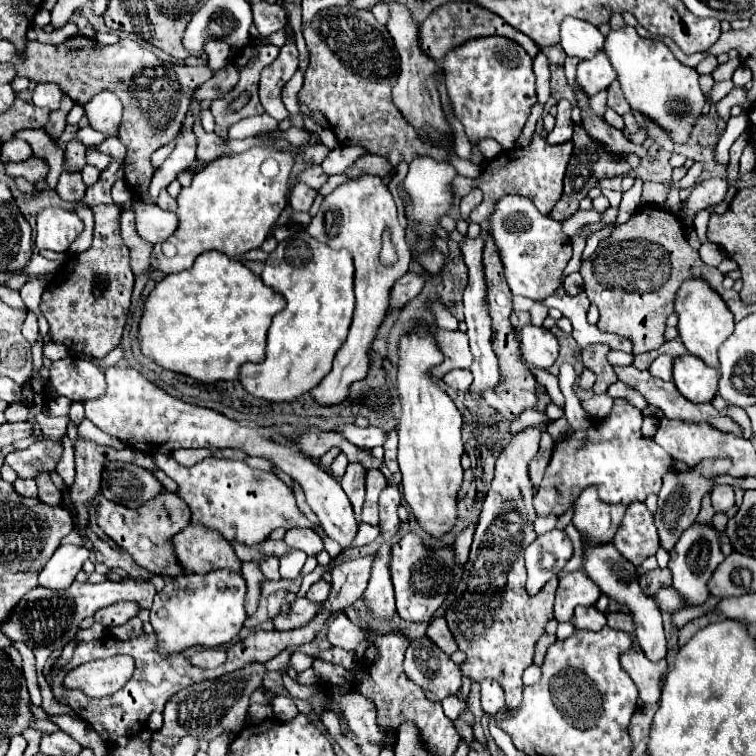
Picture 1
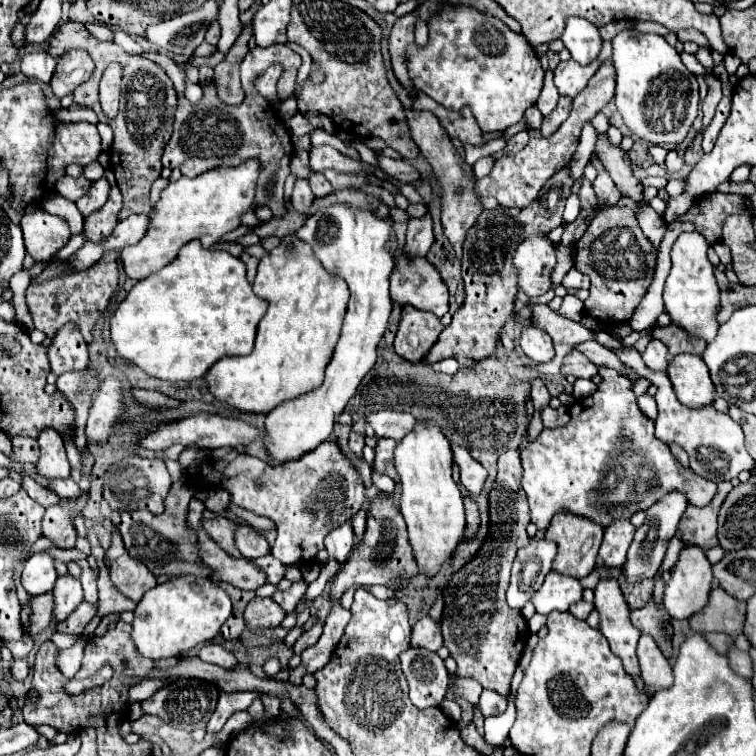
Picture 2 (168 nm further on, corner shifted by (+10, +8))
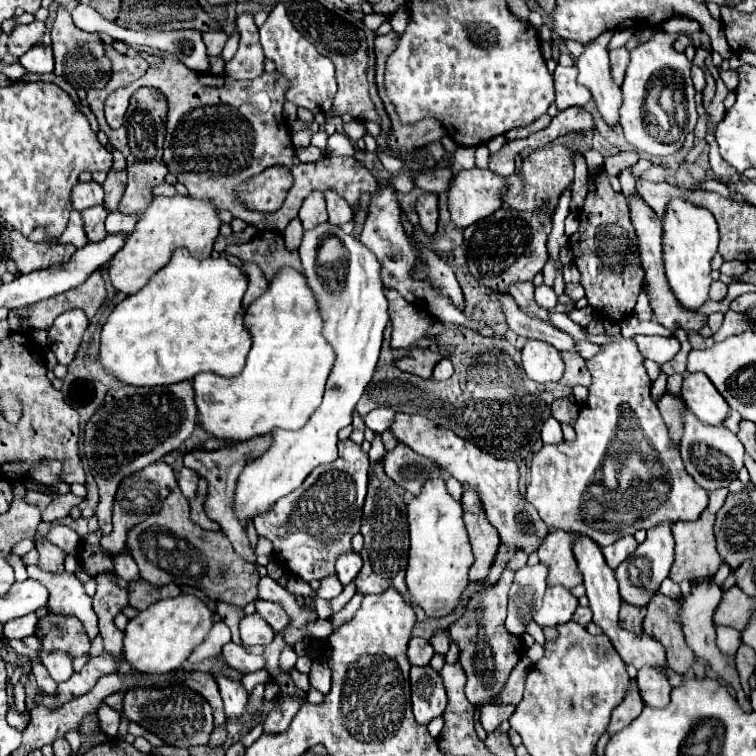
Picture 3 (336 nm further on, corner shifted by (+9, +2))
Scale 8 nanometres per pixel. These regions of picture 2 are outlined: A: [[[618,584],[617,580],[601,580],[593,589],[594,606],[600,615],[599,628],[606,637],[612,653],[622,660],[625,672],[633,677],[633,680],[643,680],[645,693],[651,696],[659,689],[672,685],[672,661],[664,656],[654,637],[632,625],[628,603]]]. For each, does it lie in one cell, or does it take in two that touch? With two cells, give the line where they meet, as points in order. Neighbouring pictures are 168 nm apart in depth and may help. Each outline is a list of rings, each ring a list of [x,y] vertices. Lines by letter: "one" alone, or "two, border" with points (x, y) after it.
A: two, border (641, 632), (636, 645), (636, 658), (640, 678)

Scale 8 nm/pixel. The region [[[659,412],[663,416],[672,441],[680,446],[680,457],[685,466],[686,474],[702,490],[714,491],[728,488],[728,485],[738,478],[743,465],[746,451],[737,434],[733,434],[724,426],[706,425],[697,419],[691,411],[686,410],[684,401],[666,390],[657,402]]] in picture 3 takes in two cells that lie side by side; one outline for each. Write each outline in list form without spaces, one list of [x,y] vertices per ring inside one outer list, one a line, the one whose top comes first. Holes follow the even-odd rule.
[[[666,390],[663,395],[659,397],[656,405],[663,416],[665,425],[667,425],[671,440],[674,441],[677,446],[680,446],[684,431],[682,413],[686,411],[684,401],[680,399],[680,396],[676,397]]]
[[[688,410],[682,413],[682,418],[684,431],[680,442],[680,457],[686,474],[707,492],[728,488],[728,485],[738,478],[737,473],[744,466],[743,456],[746,451],[738,435],[734,435],[724,426],[706,425]]]

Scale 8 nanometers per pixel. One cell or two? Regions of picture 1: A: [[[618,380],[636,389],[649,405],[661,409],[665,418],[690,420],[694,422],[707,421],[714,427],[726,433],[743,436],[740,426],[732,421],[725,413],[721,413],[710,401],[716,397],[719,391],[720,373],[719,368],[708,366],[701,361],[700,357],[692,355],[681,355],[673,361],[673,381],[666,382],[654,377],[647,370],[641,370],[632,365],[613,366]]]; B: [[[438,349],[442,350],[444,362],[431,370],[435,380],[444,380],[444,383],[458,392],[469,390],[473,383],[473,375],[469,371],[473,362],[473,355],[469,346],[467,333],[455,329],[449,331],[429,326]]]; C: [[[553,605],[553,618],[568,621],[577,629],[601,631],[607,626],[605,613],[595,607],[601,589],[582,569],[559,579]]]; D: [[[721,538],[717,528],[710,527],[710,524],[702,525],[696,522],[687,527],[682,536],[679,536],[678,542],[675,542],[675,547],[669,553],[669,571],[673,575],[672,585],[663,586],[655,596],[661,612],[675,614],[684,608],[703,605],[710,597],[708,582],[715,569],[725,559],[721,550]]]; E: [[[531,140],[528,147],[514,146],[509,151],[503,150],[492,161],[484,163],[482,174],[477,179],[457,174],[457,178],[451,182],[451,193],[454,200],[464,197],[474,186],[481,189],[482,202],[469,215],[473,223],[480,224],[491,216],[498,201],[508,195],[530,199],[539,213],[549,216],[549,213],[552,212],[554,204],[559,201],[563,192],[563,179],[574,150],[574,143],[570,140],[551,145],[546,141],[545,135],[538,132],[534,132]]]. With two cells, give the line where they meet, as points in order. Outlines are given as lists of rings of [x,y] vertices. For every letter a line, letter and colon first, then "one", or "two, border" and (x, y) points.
A: two, border (673, 381), (677, 390), (689, 400), (695, 403), (710, 403)
B: two, border (468, 369), (452, 368), (442, 379)
C: two, border (594, 606), (580, 605), (574, 611), (571, 620)
D: two, border (671, 585), (674, 591), (690, 606)
E: one

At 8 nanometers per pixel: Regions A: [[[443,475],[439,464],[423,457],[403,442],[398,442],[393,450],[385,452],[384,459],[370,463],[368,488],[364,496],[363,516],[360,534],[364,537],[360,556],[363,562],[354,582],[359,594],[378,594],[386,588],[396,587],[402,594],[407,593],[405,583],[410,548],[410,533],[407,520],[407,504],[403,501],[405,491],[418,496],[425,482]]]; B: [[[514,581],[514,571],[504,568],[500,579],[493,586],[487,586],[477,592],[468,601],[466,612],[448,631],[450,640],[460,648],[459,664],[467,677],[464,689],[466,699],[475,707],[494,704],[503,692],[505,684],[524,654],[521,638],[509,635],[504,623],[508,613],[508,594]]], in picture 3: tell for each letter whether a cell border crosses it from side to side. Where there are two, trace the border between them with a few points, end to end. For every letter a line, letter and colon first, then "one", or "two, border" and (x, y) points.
A: two, border (382, 459), (383, 468), (386, 473), (406, 490)
B: one

